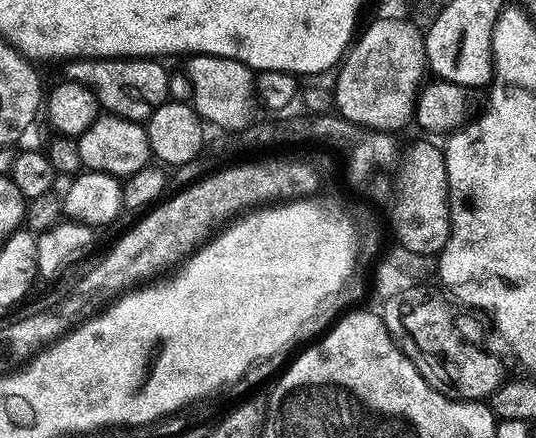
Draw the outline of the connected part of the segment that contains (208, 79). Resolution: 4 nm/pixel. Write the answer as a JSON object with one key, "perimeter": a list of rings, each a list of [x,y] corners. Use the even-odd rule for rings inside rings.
{"perimeter":[[[206,53],[190,56],[186,61],[189,62],[183,65],[183,69],[191,79],[191,104],[202,122],[210,126],[218,125],[221,129],[233,129],[232,131],[240,131],[254,124],[253,112],[259,109],[254,70],[230,57],[216,57]]]}

